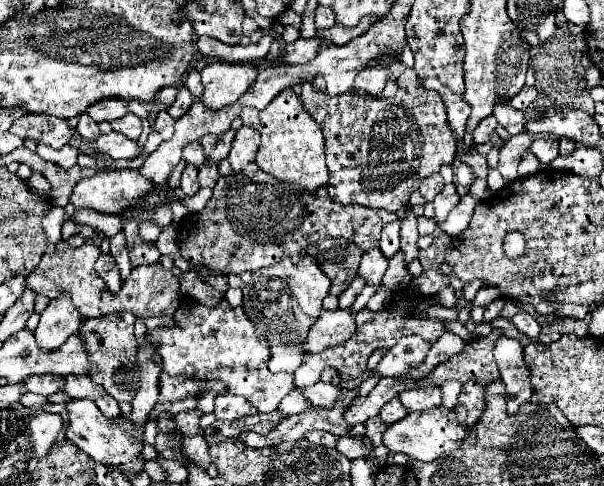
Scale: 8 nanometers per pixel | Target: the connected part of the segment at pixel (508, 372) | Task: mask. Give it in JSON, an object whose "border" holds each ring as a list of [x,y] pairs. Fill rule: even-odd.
{"border":[[[500,336],[494,348],[494,358],[500,370],[500,376],[506,384],[506,402],[508,402],[508,412],[514,414],[520,404],[528,402],[532,396],[532,386],[530,386],[530,372],[524,364],[524,354],[522,346],[514,338]]]}

